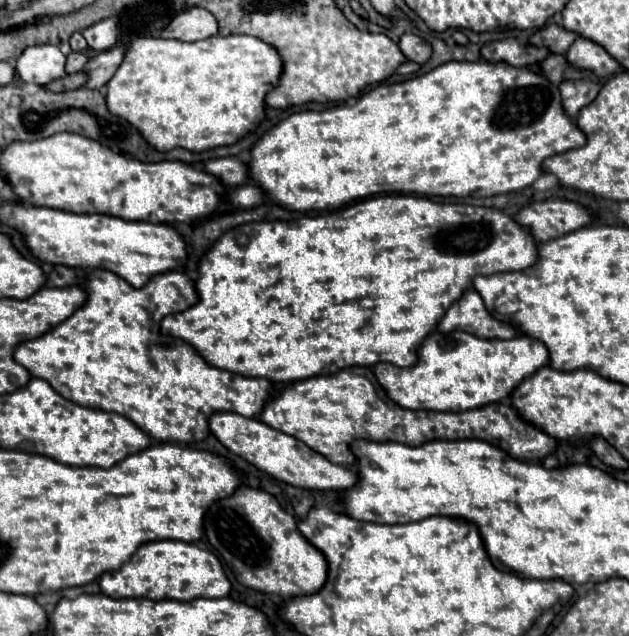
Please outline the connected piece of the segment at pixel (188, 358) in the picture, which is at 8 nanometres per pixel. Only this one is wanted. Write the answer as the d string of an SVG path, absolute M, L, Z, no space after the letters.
M96 269L90 273L88 281L84 283L86 291L88 291L88 301L84 303L84 307L80 307L72 317L68 317L64 323L60 323L58 327L54 327L52 331L44 333L42 337L38 339L32 339L32 341L24 341L16 347L16 361L20 365L24 365L32 377L40 377L44 381L48 381L52 385L52 389L56 393L60 393L62 397L82 405L82 407L90 407L90 409L100 409L100 411L108 411L108 413L118 413L126 419L130 419L138 429L142 429L148 437L156 439L156 441L174 441L174 443L186 443L186 445L192 445L194 441L204 441L208 435L210 435L210 417L214 413L220 413L220 411L234 411L234 413L240 413L244 417L260 417L264 405L268 403L268 399L274 395L274 387L268 379L260 379L260 377L244 377L240 373L232 373L232 371L226 371L226 369L218 369L210 363L206 363L206 359L192 347L188 345L186 341L178 339L178 337L172 337L172 335L164 335L160 331L160 321L174 313L174 309L188 309L192 305L198 303L198 293L196 293L196 285L194 281L186 275L186 273L180 273L180 271L168 271L168 273L162 273L162 275L156 275L150 279L148 285L144 285L142 289L134 289L132 285L128 285L122 277L118 277L116 273L112 271L104 271L104 269Z

